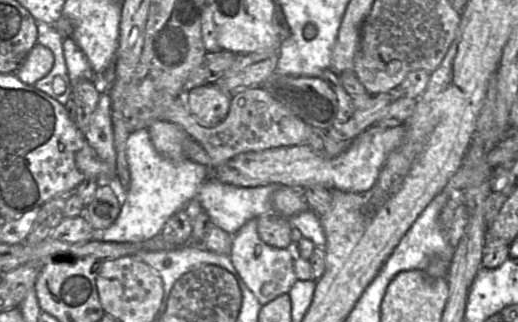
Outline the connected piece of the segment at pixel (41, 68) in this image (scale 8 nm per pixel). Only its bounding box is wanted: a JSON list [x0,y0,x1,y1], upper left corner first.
[16,43,54,86]

